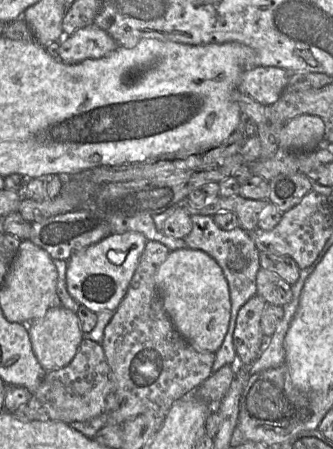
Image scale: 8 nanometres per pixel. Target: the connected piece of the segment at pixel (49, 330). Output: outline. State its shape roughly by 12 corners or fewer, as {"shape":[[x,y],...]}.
{"shape":[[55,306],[29,322],[46,372],[67,366],[84,338],[77,314]]}

